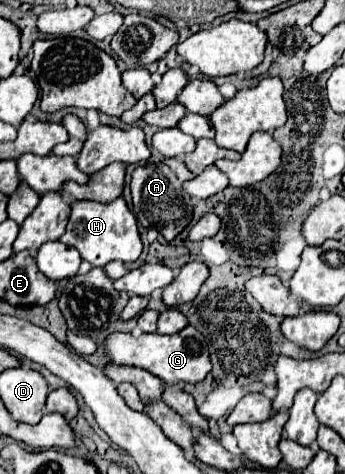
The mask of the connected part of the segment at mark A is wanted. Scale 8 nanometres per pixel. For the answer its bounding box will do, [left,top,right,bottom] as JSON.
[131,159,195,243]

